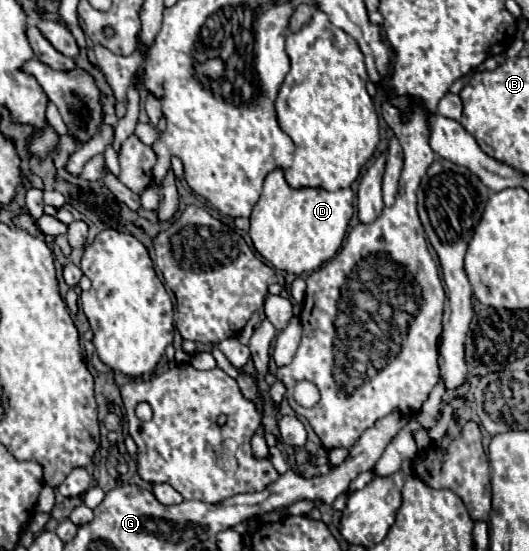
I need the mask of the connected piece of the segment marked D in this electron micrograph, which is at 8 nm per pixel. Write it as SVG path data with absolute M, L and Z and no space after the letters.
M273 169L265 177L263 193L251 213L249 235L255 249L277 269L287 273L311 273L329 261L341 247L349 219L353 215L353 191L351 189L293 189L285 181L283 169Z

